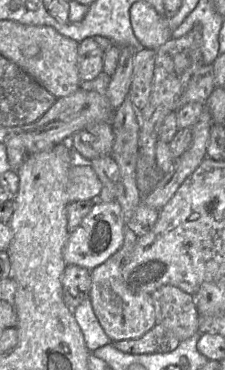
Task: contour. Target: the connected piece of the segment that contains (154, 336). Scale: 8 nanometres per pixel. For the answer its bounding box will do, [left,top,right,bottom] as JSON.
[112,324,179,354]

